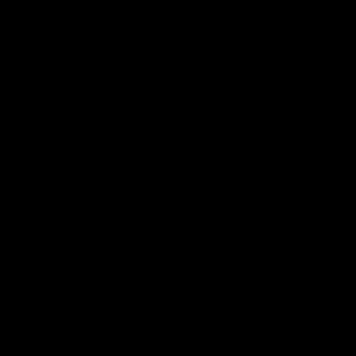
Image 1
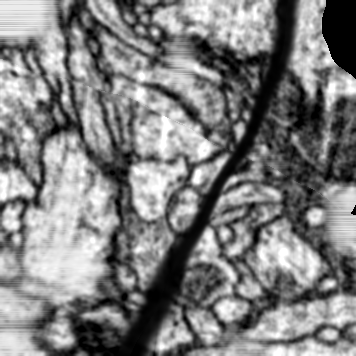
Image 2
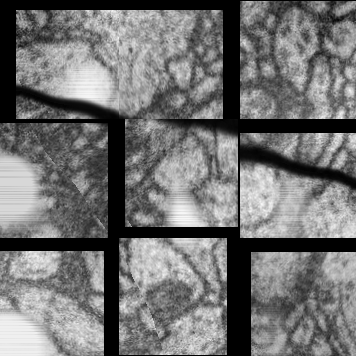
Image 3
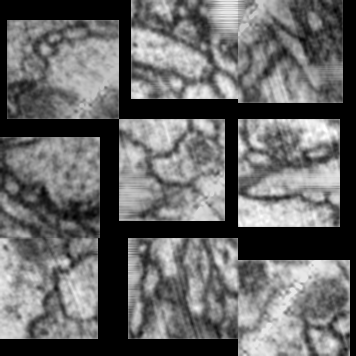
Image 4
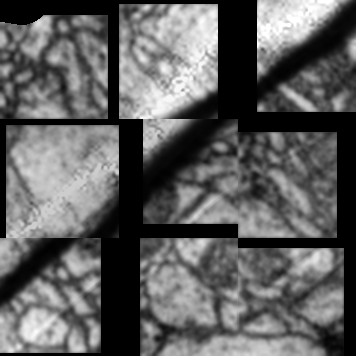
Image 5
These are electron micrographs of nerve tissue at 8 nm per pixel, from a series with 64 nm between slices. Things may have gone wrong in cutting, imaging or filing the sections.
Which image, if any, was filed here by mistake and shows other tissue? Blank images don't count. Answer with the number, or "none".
none

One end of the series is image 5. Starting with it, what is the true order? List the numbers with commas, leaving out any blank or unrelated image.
5, 4, 2, 3

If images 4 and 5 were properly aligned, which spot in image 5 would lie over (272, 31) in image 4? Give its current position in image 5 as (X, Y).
(248, 181)

